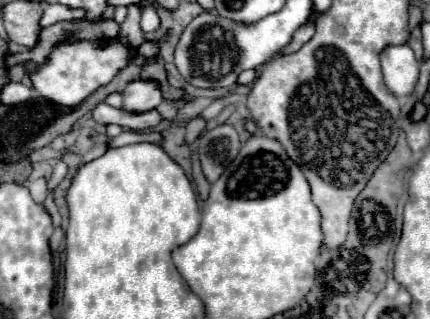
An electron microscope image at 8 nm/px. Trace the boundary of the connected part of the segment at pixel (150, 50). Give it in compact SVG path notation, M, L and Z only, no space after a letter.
M144 41L140 47L138 47L138 55L146 57L146 59L154 59L160 55L160 45L154 43L154 41Z

